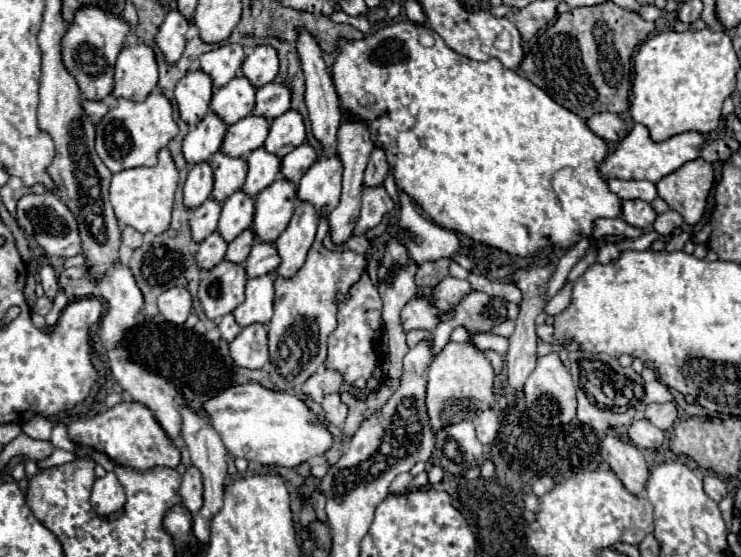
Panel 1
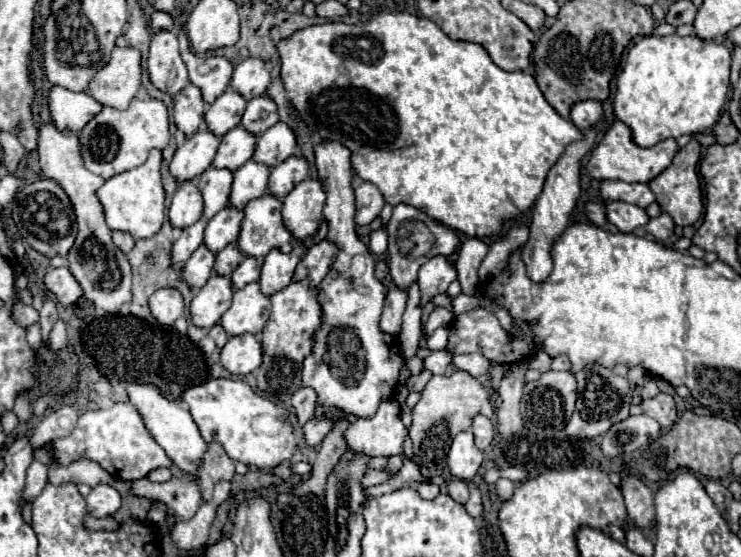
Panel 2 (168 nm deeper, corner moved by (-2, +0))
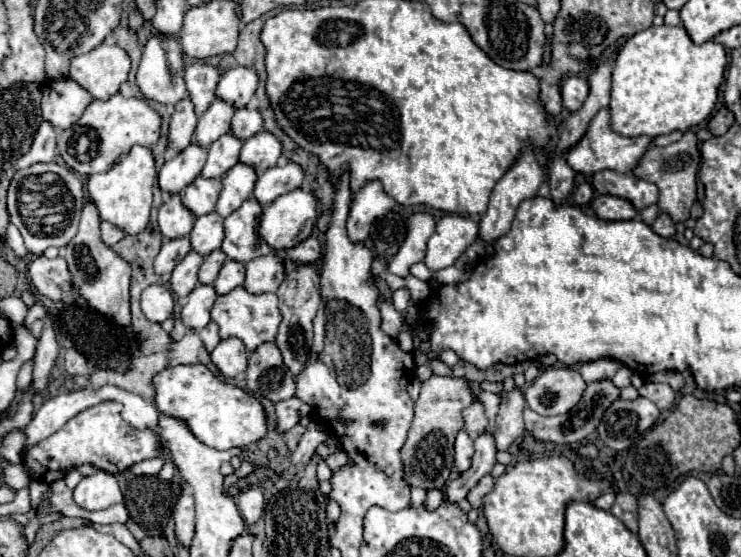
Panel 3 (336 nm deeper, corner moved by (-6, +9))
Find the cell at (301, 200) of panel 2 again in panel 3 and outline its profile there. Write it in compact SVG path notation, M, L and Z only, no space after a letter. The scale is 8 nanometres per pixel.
M294 189L266 205L258 235L272 247L294 247L312 233L318 219L316 195L308 189Z

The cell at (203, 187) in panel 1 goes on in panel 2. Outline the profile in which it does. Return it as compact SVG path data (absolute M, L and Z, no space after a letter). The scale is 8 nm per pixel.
M182 182L168 208L172 228L188 228L202 218L202 194L194 182Z

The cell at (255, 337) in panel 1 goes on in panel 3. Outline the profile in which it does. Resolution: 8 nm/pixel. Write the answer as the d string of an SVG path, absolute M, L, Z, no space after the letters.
M230 337L218 343L218 347L210 353L212 363L220 369L222 375L226 377L236 377L246 371L248 367L248 351L242 339Z

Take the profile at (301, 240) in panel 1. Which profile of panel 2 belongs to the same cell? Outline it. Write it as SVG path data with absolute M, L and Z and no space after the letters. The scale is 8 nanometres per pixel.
M292 240L294 242L294 250L290 254L280 254L280 252L270 252L264 260L262 260L262 266L260 266L260 278L258 278L258 284L260 284L260 290L262 294L266 296L272 296L276 294L278 290L284 290L292 276L294 276L294 270L302 258L302 244L298 240Z

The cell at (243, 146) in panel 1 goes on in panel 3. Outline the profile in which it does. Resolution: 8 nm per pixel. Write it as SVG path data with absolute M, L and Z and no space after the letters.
M232 133L222 135L208 147L208 161L202 169L202 177L224 177L224 173L238 163L242 141Z

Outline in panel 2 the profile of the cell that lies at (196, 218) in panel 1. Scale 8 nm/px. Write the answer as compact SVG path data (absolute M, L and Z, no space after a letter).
M198 220L196 224L192 224L190 228L184 228L174 244L172 244L172 266L180 268L190 256L192 252L204 242L204 228L206 228L206 220Z

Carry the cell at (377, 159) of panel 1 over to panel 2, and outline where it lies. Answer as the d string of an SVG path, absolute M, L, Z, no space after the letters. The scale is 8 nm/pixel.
M360 182L356 190L356 226L368 226L380 216L384 206L384 196L372 182Z

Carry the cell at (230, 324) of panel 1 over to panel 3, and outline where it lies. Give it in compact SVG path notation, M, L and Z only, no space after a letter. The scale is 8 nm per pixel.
M212 321L212 323L208 323L204 329L200 329L198 331L198 335L200 335L200 339L204 341L204 347L206 347L206 351L208 353L212 353L214 351L214 347L220 343L220 335L218 335L218 325Z

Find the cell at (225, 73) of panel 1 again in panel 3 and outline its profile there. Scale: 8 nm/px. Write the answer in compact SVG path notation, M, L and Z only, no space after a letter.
M196 61L186 67L186 87L198 115L202 115L216 99L218 79L220 79L220 71L214 65Z

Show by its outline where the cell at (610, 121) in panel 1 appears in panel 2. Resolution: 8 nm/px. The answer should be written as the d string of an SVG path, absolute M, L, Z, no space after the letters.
M586 100L586 102L576 102L570 110L570 120L574 126L582 132L586 132L590 126L596 126L602 120L602 108L600 102L596 100Z

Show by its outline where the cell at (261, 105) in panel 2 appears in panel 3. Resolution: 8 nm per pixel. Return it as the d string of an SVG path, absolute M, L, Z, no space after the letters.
M250 107L236 109L236 113L232 117L232 133L238 139L244 141L244 139L252 137L254 133L262 131L262 127L264 127L264 119L258 109L250 109Z

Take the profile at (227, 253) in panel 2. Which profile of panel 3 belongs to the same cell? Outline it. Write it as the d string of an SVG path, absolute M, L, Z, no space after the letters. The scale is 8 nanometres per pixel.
M222 249L212 251L212 253L206 257L206 261L204 261L202 269L198 271L198 279L200 279L200 283L212 285L212 283L216 281L218 273L220 273L220 269L222 269L224 261L226 261L226 253L222 253Z

